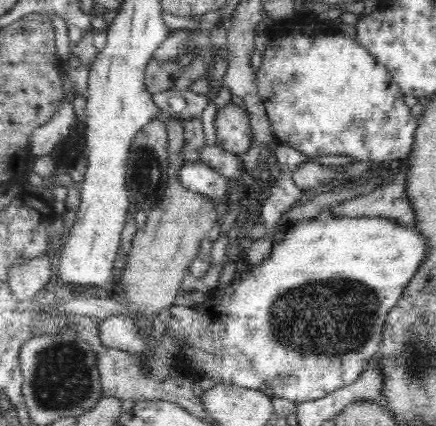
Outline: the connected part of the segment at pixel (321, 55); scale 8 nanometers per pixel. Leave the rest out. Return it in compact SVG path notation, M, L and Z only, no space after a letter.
M292 28L290 33L270 39L262 54L257 88L277 140L306 156L338 154L350 156L357 162L369 160L385 165L410 155L418 122L404 103L405 95L385 65L379 64L357 40L340 32L308 36Z

